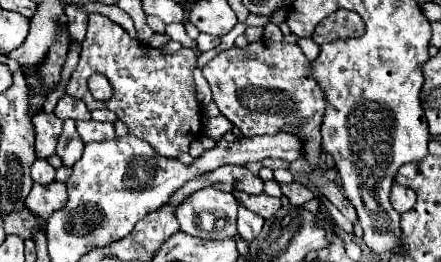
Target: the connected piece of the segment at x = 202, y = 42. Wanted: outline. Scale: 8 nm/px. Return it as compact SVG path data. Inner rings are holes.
M201 33L197 39L195 39L197 49L199 49L201 53L205 53L205 51L209 51L209 49L217 47L217 45L219 45L219 41L221 41L221 39L213 39L211 35L203 35L203 33Z

